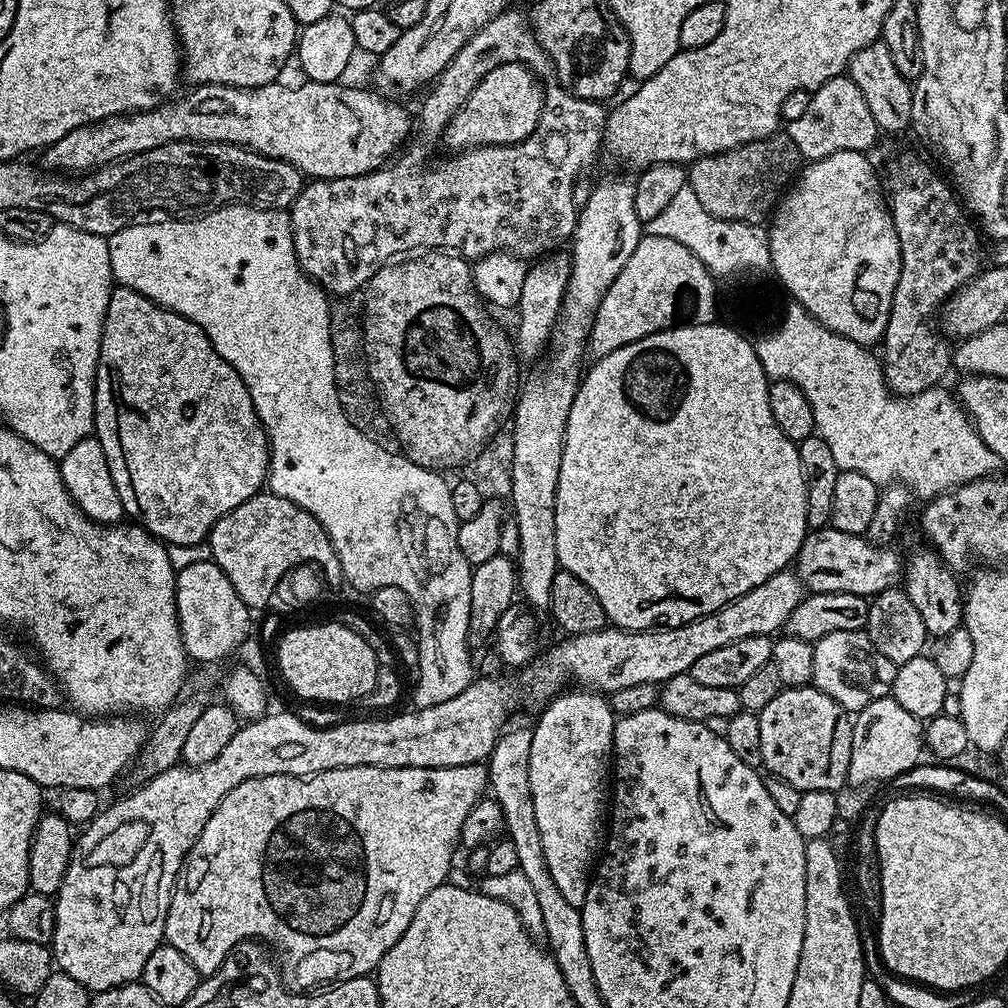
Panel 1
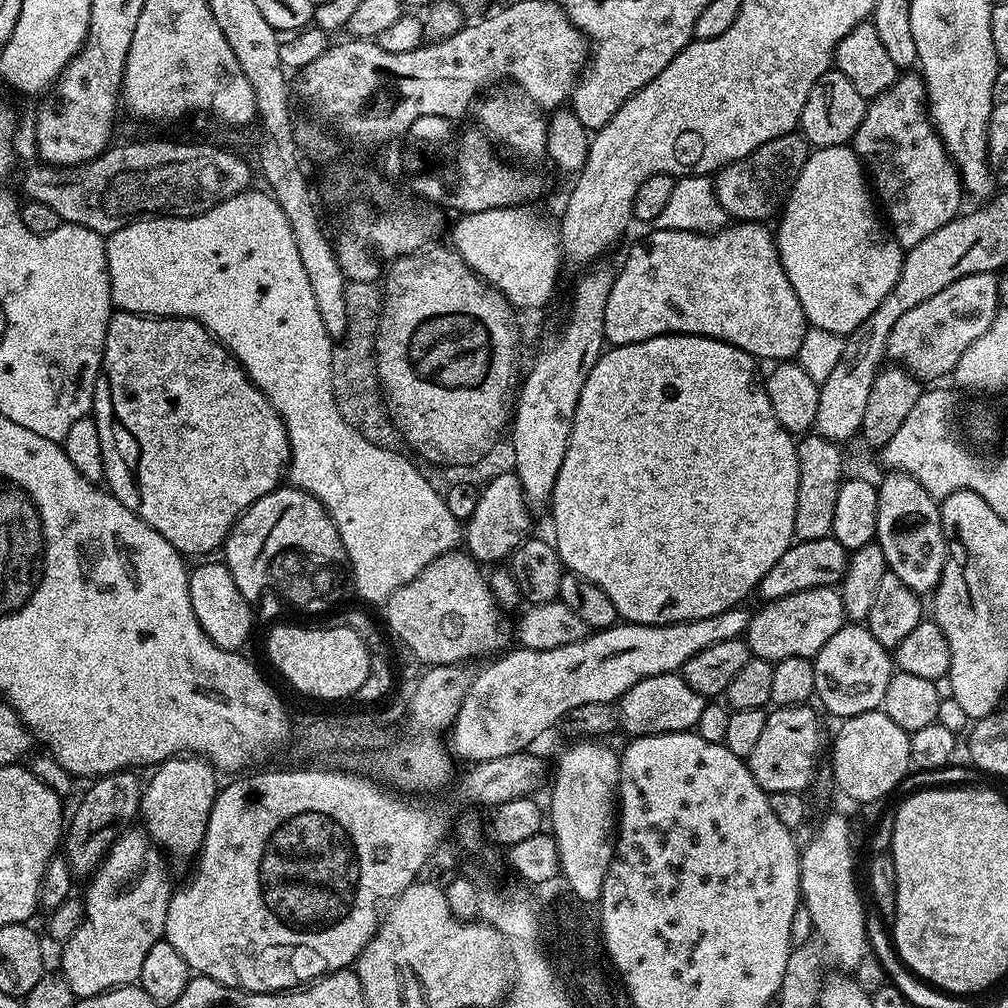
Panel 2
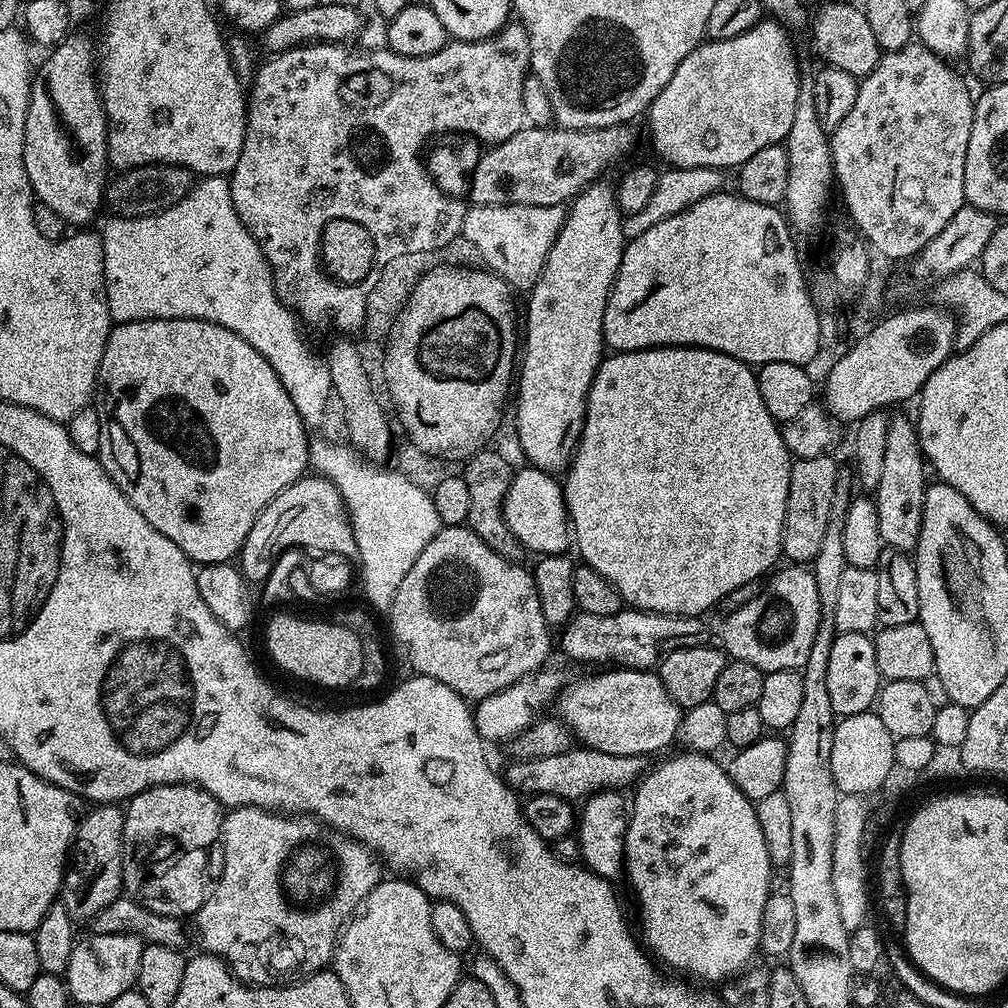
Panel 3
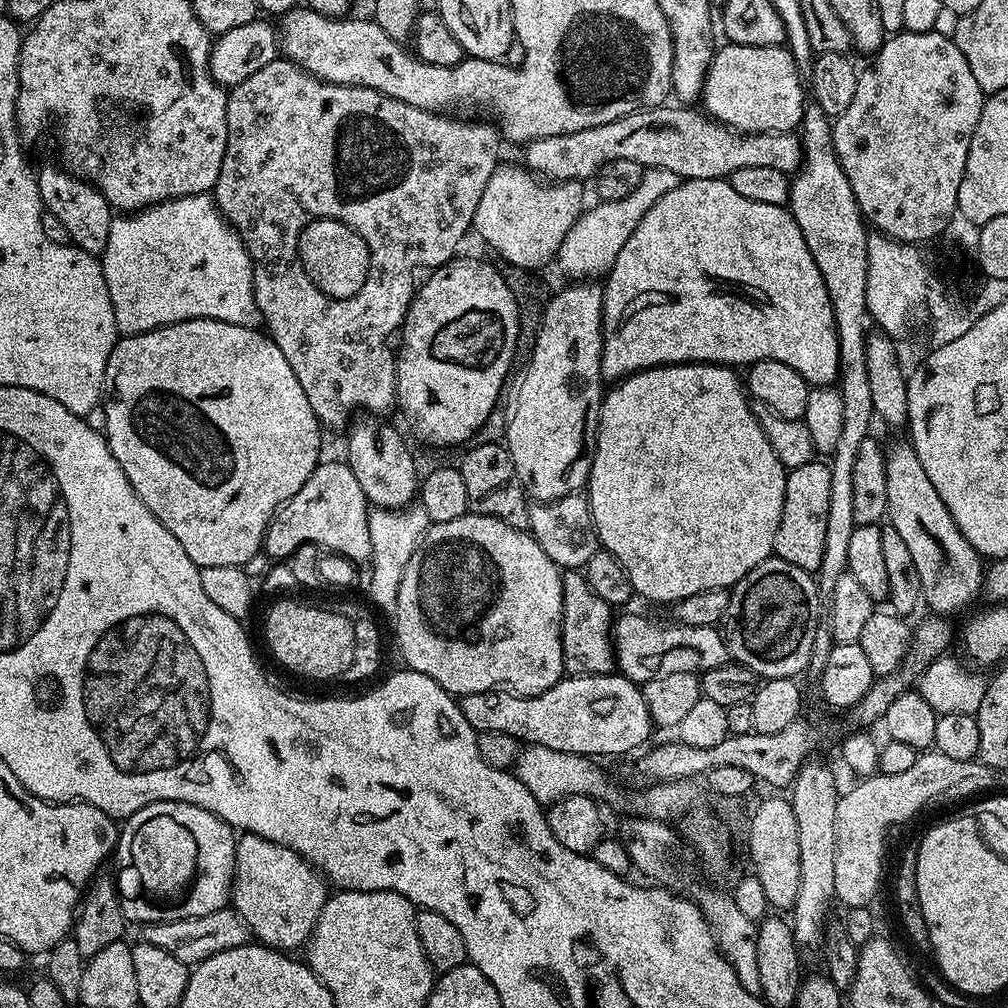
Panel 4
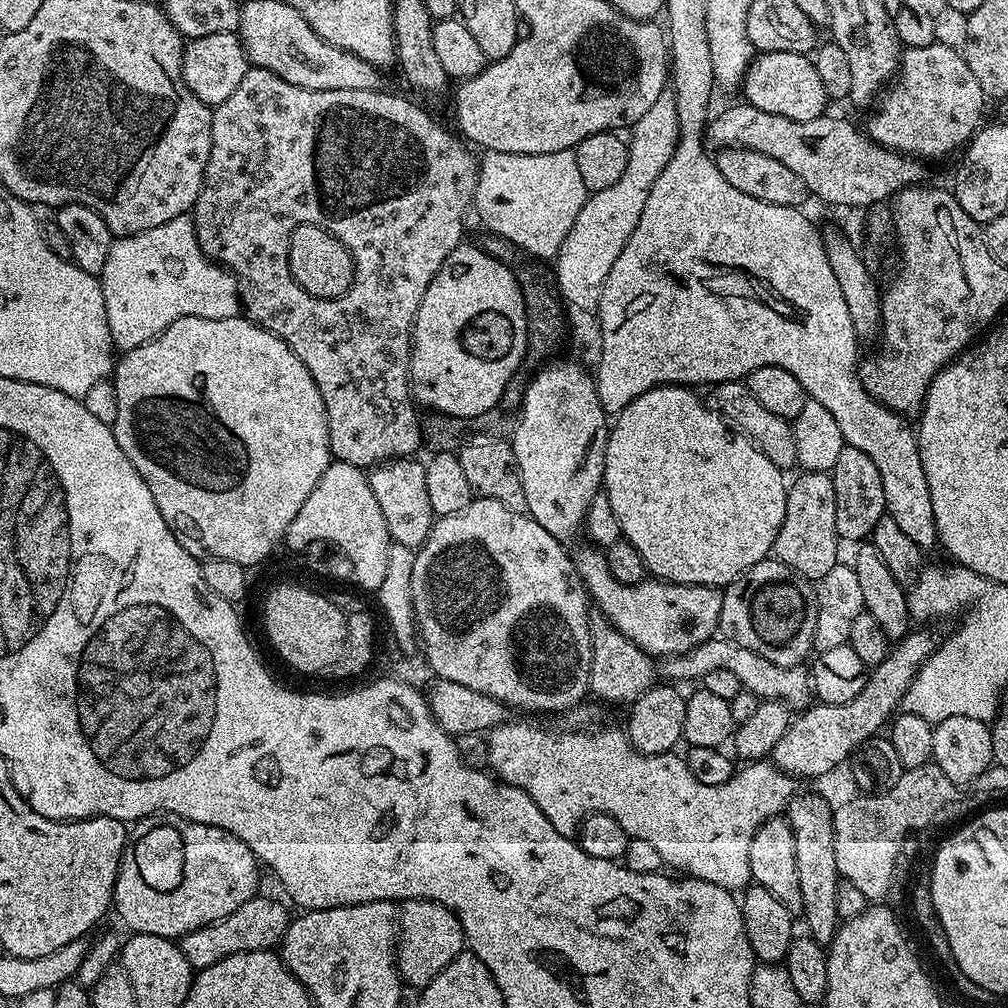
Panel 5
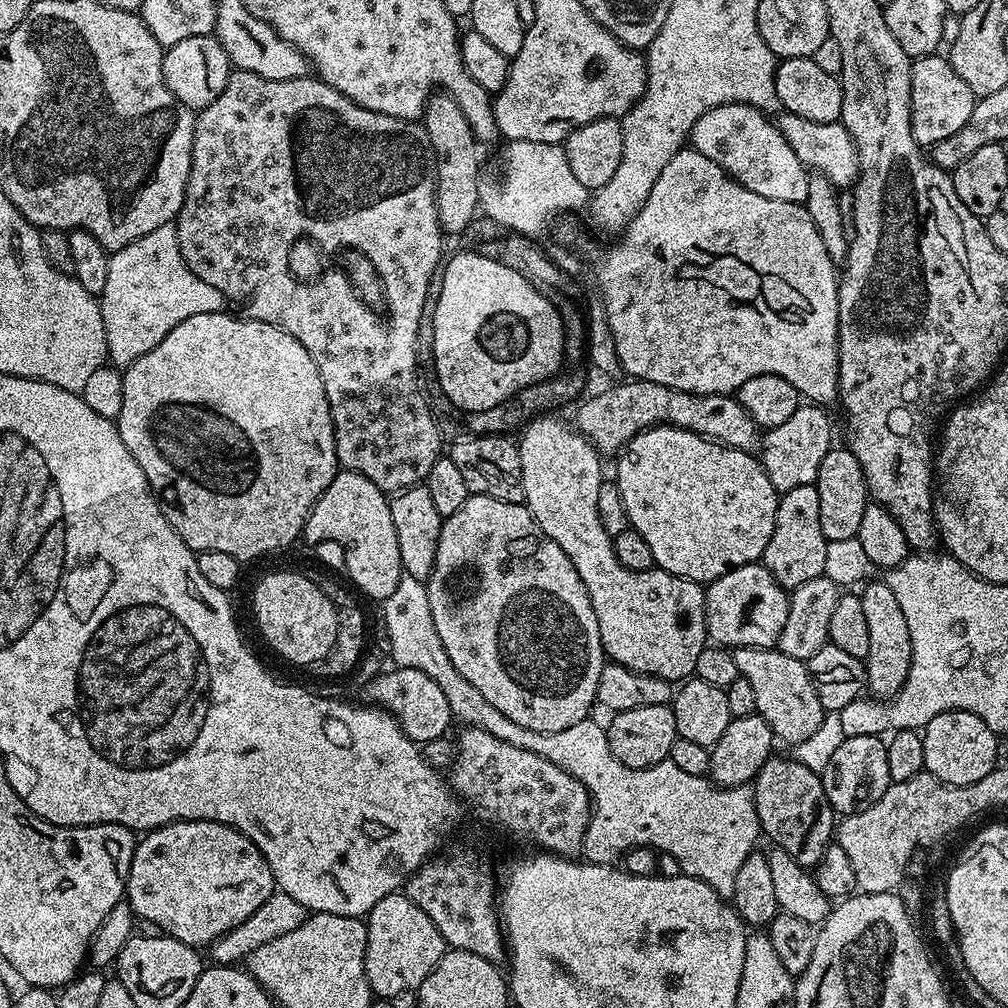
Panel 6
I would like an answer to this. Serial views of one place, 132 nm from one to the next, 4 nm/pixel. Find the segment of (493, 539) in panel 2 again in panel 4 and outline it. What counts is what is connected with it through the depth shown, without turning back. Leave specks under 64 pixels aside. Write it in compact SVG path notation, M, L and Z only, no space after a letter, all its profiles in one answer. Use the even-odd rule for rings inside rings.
M580 492L566 498L533 503L528 509L527 531L532 533L538 546L542 546L542 550L546 550L548 557L562 570L583 569L584 564L590 562L600 548L588 497Z

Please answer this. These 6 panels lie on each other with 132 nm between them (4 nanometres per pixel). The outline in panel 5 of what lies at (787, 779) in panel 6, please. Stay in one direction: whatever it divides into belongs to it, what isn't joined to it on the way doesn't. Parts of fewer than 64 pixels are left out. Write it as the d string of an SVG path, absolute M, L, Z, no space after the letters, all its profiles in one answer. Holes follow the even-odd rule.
M812 790L793 796L786 809L786 819L794 834L794 859L798 861L798 883L802 890L802 919L807 935L819 944L829 945L841 923L837 909L837 886L842 879L834 859L834 809Z

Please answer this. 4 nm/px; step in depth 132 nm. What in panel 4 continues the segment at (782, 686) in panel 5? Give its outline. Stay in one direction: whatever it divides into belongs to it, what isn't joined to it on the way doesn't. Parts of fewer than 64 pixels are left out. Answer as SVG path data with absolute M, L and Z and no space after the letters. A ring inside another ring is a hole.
M624 616L612 625L612 651L619 675L644 685L650 678L662 678L675 672L703 674L714 666L729 663L728 644L716 626L686 626L675 622L659 624L644 616Z

